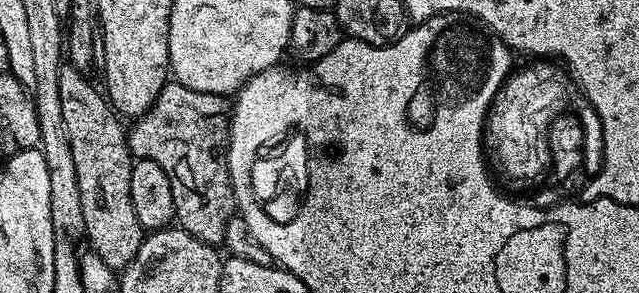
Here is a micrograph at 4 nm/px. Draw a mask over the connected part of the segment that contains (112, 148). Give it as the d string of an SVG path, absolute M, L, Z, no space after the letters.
M63 65L58 68L58 88L60 89L60 101L62 102L62 113L64 115L64 129L68 133L68 145L72 149L72 161L76 161L76 181L80 185L80 205L84 208L86 239L88 243L94 246L91 247L93 254L99 255L104 261L104 265L115 269L124 269L130 264L132 257L136 257L144 238L144 229L140 225L140 221L136 221L136 209L132 209L132 165L134 164L134 159L130 154L127 128L125 126L122 128L123 120L119 118L114 108L110 106L105 94L99 88L97 91L86 78L87 76L83 72L77 71L72 66Z

